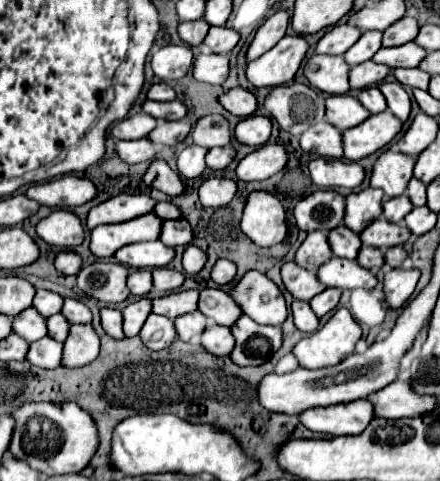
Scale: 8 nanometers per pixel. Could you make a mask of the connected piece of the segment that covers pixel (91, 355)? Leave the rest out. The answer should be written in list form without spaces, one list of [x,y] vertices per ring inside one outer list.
[[[71,324],[69,336],[63,342],[61,366],[79,368],[91,364],[99,354],[99,336],[91,324]]]

